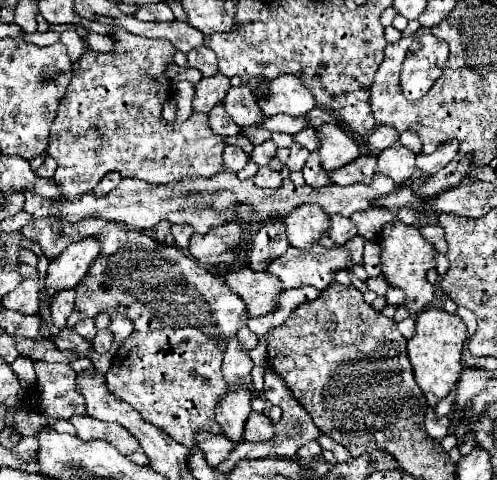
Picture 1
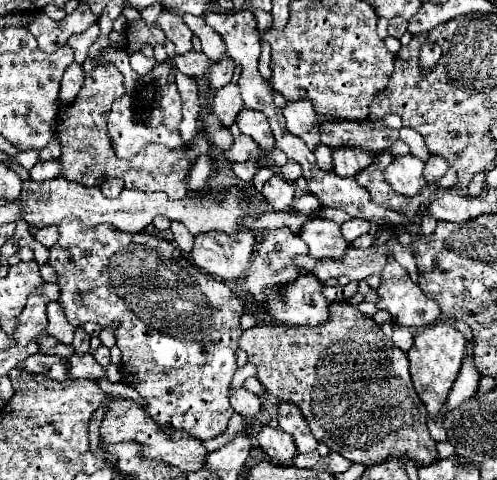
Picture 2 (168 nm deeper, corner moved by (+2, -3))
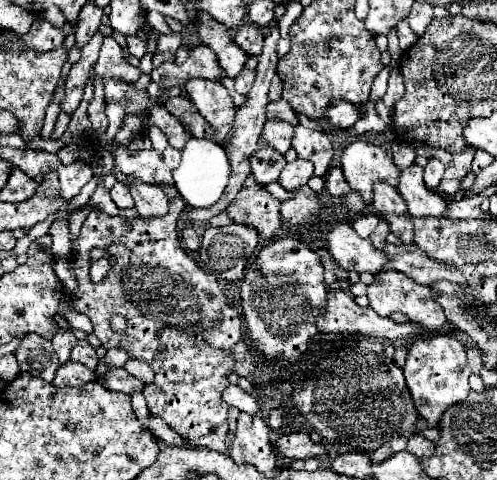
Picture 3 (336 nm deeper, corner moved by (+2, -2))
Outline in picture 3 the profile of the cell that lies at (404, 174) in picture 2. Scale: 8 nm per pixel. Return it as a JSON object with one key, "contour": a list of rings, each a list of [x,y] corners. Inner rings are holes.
{"contour":[[[412,164],[400,172],[398,192],[406,200],[412,216],[444,216],[446,200],[438,192],[426,188],[422,166]]]}

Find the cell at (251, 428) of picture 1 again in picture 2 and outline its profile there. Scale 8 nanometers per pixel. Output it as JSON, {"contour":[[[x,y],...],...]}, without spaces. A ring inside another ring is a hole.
{"contour":[[[262,427],[258,433],[258,445],[262,447],[264,453],[268,453],[274,461],[278,463],[286,463],[292,461],[298,451],[294,447],[294,437],[284,433],[280,427],[272,429],[272,427]]]}

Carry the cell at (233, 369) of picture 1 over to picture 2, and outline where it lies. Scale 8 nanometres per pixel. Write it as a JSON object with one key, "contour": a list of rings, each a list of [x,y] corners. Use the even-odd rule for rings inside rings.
{"contour":[[[240,387],[240,389],[232,391],[230,403],[232,403],[232,409],[236,413],[240,413],[248,421],[248,425],[252,427],[254,421],[256,421],[256,415],[260,413],[260,399],[254,393],[250,393],[244,387]]]}

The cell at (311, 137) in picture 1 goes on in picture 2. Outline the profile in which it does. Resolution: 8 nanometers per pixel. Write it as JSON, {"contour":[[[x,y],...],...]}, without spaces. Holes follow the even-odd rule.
{"contour":[[[318,145],[316,149],[316,161],[318,161],[318,167],[322,171],[332,171],[332,149],[326,147],[326,145]]]}

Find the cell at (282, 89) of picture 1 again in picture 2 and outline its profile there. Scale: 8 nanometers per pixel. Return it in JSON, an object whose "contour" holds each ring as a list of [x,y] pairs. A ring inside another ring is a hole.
{"contour":[[[300,99],[288,103],[282,113],[286,117],[286,129],[300,137],[306,147],[310,147],[310,151],[314,153],[314,147],[320,145],[320,119],[314,107],[306,99]]]}

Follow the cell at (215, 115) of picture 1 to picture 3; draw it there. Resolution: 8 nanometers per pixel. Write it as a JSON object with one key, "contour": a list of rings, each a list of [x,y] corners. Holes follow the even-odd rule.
{"contour":[[[242,70],[236,78],[234,78],[234,88],[236,88],[236,92],[238,94],[248,94],[248,90],[250,90],[250,86],[252,86],[252,82],[254,82],[254,70]]]}

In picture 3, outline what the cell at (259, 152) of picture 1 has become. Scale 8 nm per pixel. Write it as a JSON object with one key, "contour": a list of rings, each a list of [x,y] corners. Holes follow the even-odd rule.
{"contour":[[[192,78],[184,84],[184,88],[198,112],[216,128],[218,134],[212,140],[222,144],[226,138],[230,138],[230,132],[234,132],[236,110],[228,90],[218,82],[204,78]]]}

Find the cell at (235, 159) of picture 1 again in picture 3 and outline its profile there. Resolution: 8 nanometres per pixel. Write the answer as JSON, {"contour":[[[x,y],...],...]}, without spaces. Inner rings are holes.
{"contour":[[[262,146],[254,156],[250,156],[250,168],[252,176],[258,184],[268,184],[278,180],[282,168],[286,166],[286,160],[276,150],[270,150],[270,146]]]}

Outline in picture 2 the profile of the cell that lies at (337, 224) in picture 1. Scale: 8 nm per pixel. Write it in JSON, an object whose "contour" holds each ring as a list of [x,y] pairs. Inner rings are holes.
{"contour":[[[350,219],[342,225],[342,235],[346,241],[354,241],[356,237],[360,237],[368,231],[370,231],[370,221],[366,221],[366,219]]]}

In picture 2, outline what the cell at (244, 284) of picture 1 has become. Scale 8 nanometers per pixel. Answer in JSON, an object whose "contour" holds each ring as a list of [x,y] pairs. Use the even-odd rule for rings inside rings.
{"contour":[[[306,275],[288,287],[270,291],[264,305],[280,323],[316,327],[330,319],[330,301],[322,295],[322,287],[314,275]]]}

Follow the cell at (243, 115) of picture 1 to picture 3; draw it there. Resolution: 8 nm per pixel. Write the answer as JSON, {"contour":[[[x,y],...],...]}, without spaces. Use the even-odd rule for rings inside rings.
{"contour":[[[266,120],[264,128],[262,128],[262,140],[272,146],[274,150],[278,150],[280,154],[284,154],[292,144],[292,124],[282,122],[282,120]]]}

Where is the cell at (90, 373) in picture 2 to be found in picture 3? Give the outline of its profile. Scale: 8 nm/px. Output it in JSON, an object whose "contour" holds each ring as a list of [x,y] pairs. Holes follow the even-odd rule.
{"contour":[[[108,368],[104,374],[96,376],[96,382],[100,382],[104,388],[126,392],[126,394],[132,394],[134,390],[142,390],[144,386],[144,382],[130,376],[124,368]]]}

